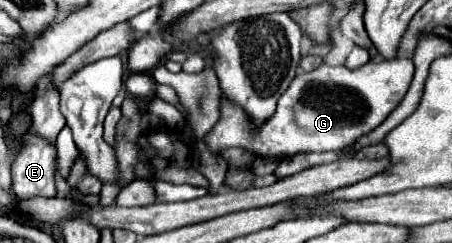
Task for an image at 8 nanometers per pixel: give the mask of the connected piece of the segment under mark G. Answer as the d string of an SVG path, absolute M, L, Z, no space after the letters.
M411 59L369 61L359 69L347 69L345 65L329 67L323 63L319 69L297 75L291 81L277 103L277 113L267 119L257 133L251 133L245 111L225 99L225 103L221 103L221 119L205 137L205 143L213 153L225 147L243 147L259 157L291 157L309 151L343 149L387 119L405 97L413 73L415 67Z

